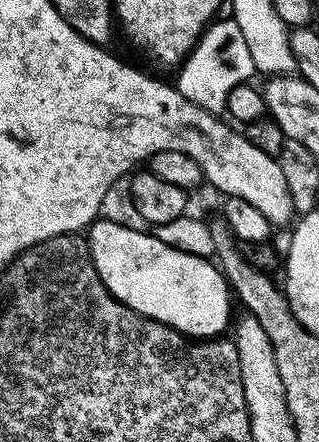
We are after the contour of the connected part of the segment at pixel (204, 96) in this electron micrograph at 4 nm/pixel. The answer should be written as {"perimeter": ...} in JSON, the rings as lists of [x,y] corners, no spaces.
{"perimeter":[[[234,19],[212,21],[203,33],[190,54],[180,65],[181,72],[175,87],[191,103],[214,115],[220,115],[227,105],[229,92],[235,86],[246,83],[256,71],[251,53]]]}

